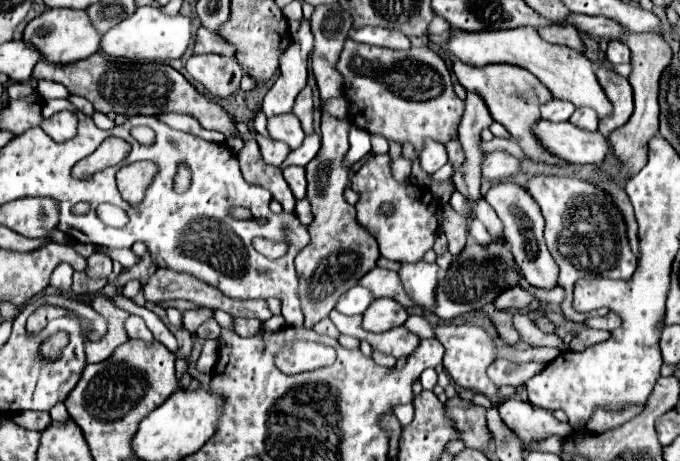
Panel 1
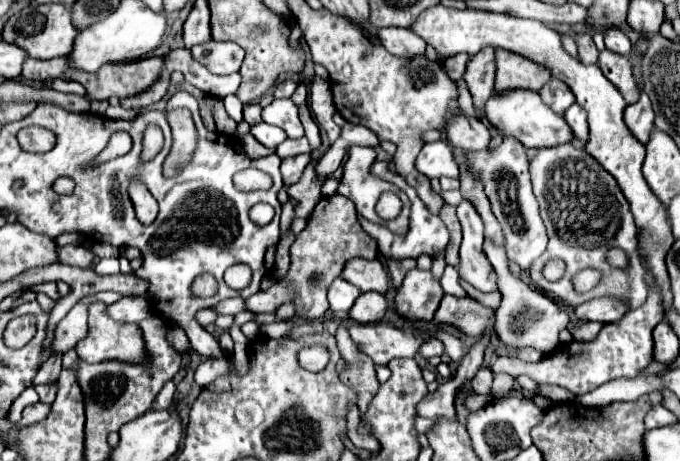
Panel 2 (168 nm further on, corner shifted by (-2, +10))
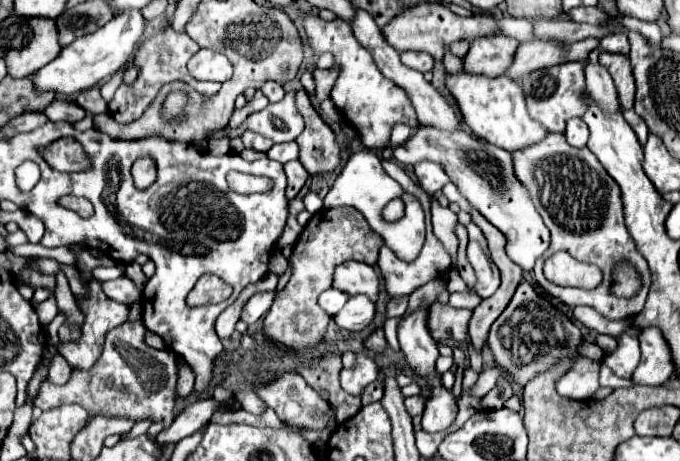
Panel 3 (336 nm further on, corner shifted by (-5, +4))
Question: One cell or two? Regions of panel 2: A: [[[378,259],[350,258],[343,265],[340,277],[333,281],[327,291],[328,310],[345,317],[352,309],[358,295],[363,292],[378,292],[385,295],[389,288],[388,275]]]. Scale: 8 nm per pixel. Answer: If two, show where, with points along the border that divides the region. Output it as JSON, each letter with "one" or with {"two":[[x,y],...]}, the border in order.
{"A":{"two":[[340,277],[352,283],[362,292]]}}

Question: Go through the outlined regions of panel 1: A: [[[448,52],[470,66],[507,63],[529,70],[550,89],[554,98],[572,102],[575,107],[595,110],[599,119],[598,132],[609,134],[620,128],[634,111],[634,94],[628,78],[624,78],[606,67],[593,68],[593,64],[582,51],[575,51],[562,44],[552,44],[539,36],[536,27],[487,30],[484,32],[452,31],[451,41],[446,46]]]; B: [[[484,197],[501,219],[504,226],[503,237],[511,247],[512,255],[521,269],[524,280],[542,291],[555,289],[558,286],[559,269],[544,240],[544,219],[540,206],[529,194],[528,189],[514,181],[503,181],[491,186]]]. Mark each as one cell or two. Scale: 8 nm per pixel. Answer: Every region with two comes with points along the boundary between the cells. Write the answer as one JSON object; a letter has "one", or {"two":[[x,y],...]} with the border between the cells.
{"A":{"two":[[594,69],[596,80],[612,106],[611,110],[599,119]]},"B":"one"}

